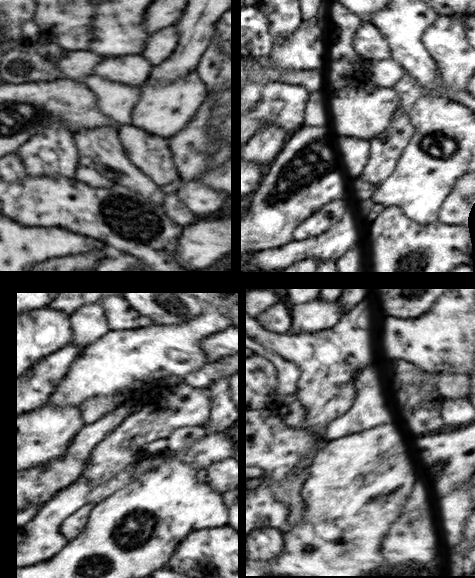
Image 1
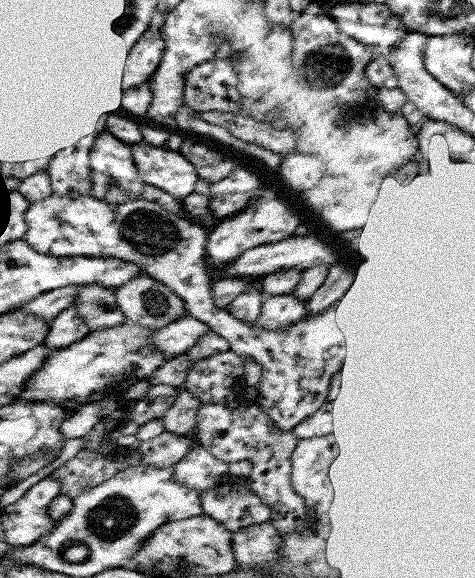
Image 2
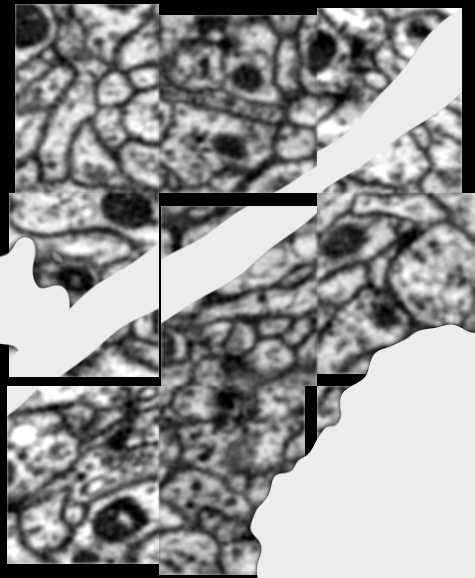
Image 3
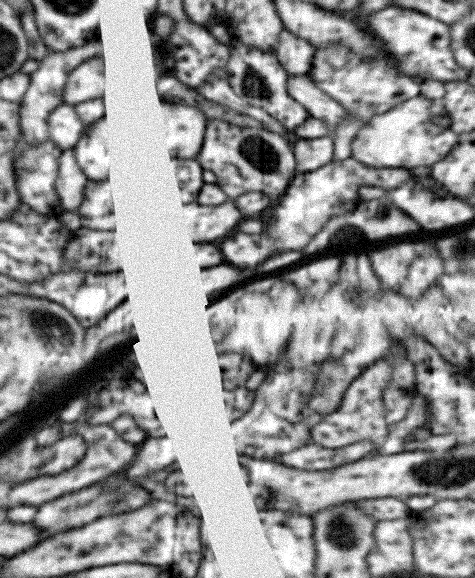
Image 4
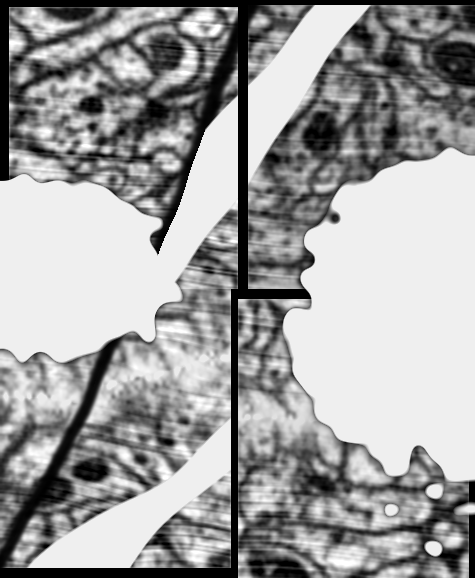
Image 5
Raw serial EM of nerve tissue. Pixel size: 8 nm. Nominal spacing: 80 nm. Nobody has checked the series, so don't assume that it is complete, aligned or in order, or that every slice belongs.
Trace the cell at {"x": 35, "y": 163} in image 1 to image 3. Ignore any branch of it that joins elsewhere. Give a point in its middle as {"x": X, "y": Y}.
{"x": 78, "y": 105}

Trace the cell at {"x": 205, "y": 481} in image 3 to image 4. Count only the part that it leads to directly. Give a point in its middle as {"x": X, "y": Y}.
{"x": 449, "y": 476}

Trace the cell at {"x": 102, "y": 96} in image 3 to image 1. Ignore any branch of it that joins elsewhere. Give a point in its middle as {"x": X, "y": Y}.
{"x": 132, "y": 70}

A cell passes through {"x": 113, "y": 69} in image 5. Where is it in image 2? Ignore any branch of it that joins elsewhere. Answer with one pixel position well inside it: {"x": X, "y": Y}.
{"x": 178, "y": 338}

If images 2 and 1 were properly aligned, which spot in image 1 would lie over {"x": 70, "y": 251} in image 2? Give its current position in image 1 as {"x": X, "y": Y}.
{"x": 50, "y": 224}

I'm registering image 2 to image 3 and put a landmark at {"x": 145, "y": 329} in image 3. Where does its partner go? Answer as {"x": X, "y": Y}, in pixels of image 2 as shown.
{"x": 134, "y": 315}

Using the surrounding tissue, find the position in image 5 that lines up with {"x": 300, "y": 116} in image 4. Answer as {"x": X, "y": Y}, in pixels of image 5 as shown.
{"x": 35, "y": 377}

